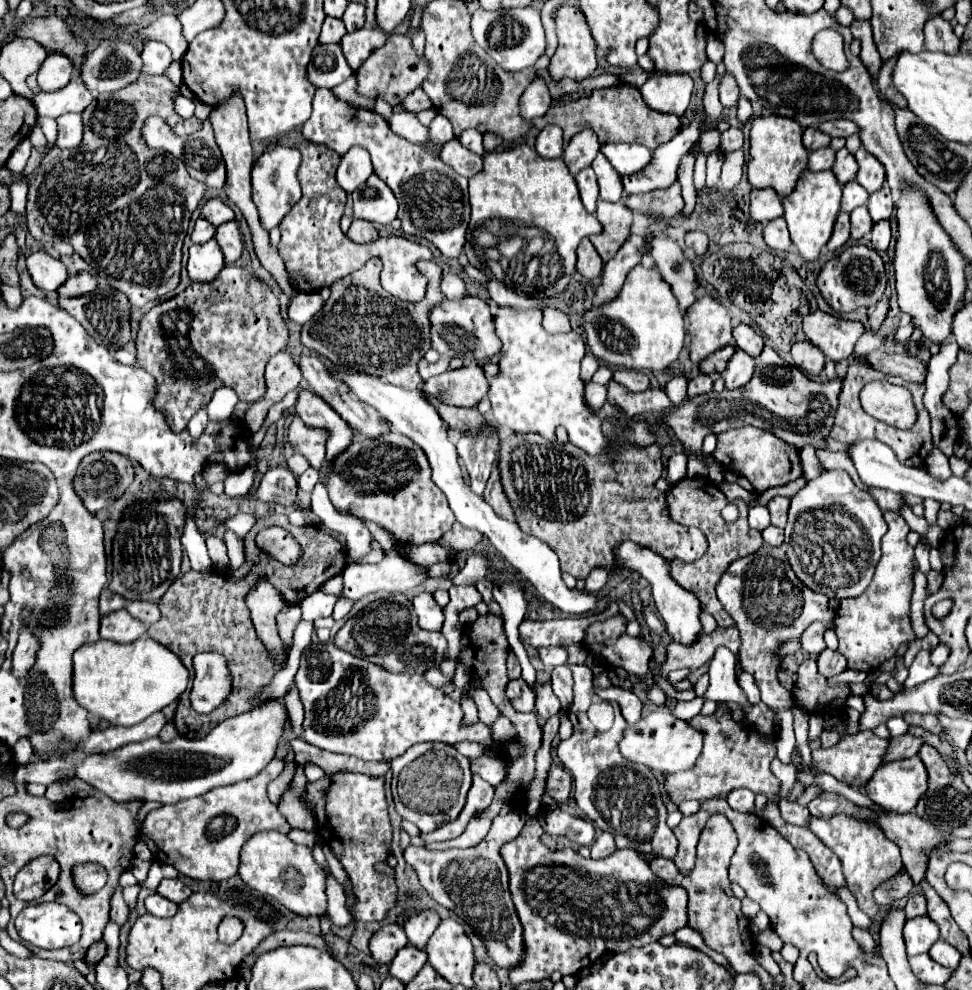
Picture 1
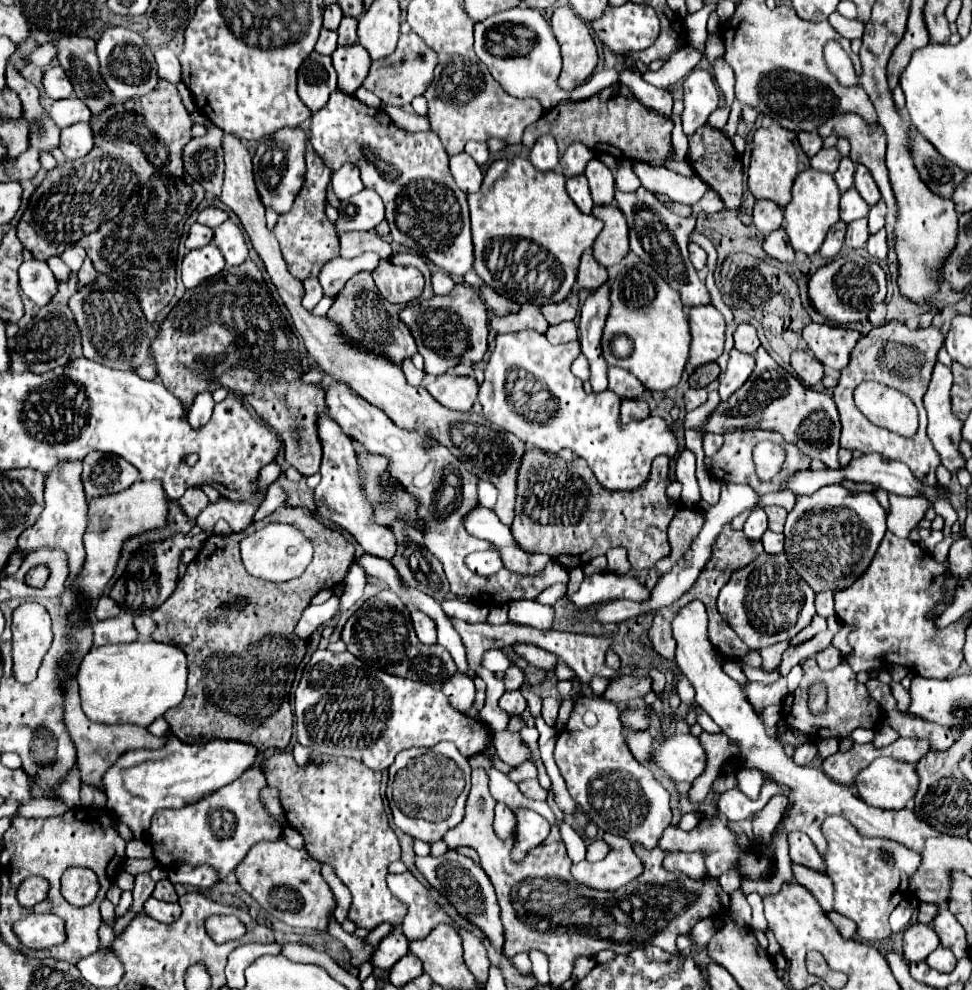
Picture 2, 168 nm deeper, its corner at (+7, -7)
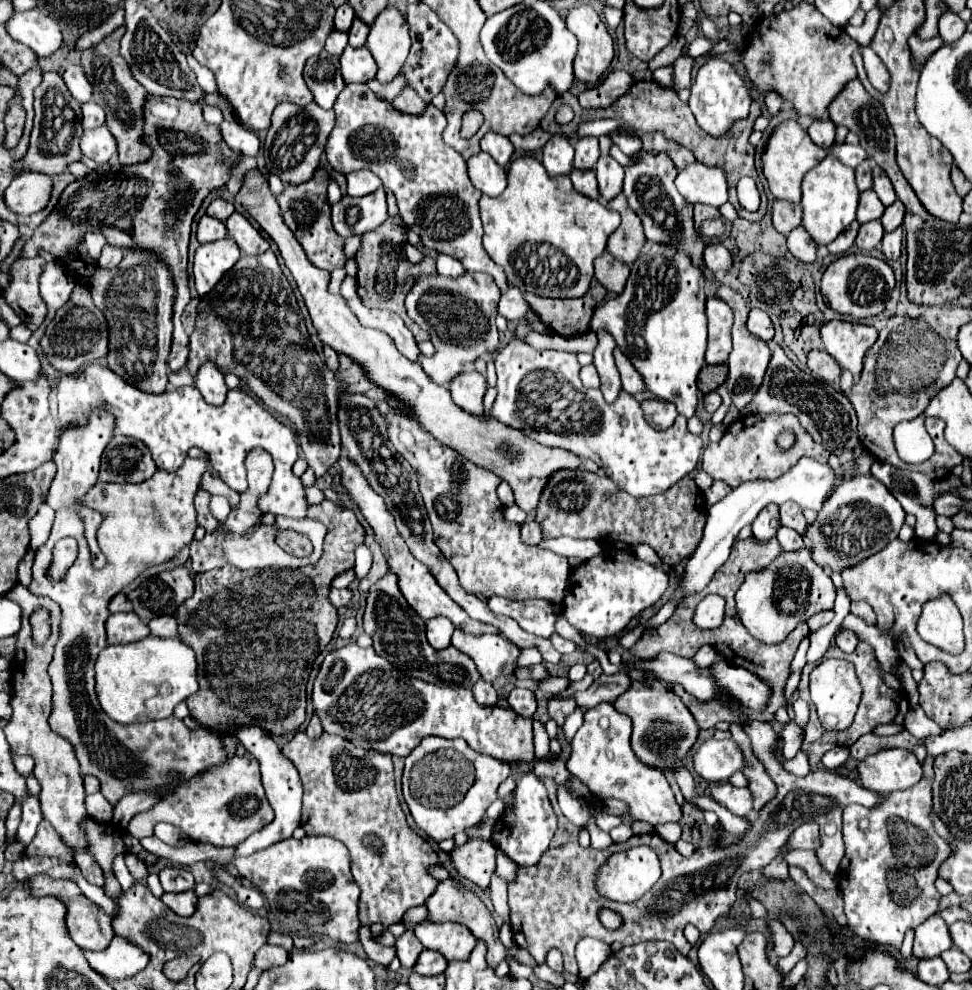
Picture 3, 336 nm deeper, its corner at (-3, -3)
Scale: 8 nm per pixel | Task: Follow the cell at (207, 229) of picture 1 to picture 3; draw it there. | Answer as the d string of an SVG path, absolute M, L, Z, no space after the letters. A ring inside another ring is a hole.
M209 215L201 217L199 229L197 229L197 241L199 243L211 243L211 241L219 241L225 237L227 237L227 229L225 229L223 221L213 219Z

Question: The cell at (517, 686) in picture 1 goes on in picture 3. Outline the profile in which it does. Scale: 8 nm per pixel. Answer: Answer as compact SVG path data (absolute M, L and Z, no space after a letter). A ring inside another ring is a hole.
M517 687L511 689L507 701L509 701L511 709L523 717L531 717L535 713L535 707L537 707L535 695L529 689L517 689Z

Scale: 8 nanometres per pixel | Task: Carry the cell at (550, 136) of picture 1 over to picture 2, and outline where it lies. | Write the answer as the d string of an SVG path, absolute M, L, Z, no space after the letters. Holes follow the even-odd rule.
M543 135L537 139L537 143L531 149L529 161L533 163L535 169L539 171L555 171L559 167L559 153L557 153L557 143L551 135Z

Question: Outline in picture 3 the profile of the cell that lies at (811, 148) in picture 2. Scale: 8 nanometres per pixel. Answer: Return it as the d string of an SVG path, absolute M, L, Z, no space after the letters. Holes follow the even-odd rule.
M817 119L817 121L813 121L811 127L807 129L807 133L823 149L829 149L835 143L835 125L829 119Z

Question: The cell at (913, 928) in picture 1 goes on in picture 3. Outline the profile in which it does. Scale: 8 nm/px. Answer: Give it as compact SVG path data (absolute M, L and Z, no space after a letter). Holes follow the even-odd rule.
M933 915L919 927L915 927L915 943L913 943L913 955L923 959L923 957L937 957L945 949L953 945L947 923L939 917Z

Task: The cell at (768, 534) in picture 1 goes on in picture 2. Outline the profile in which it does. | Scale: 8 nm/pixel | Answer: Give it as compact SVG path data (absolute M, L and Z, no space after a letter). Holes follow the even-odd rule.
M767 531L767 533L763 535L765 553L783 553L783 543L785 543L785 535L781 535L781 533Z

